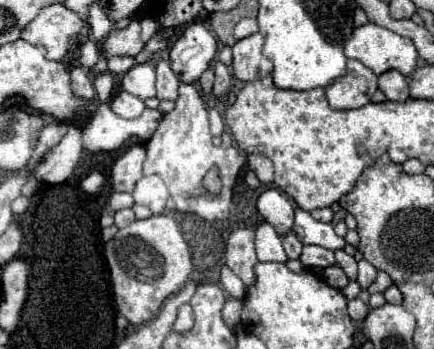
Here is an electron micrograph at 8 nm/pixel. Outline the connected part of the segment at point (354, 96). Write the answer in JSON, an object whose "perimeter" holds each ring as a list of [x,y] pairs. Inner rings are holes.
{"perimeter":[[[350,59],[346,75],[326,89],[326,97],[332,109],[358,109],[370,103],[376,89],[378,77],[360,61]]]}

